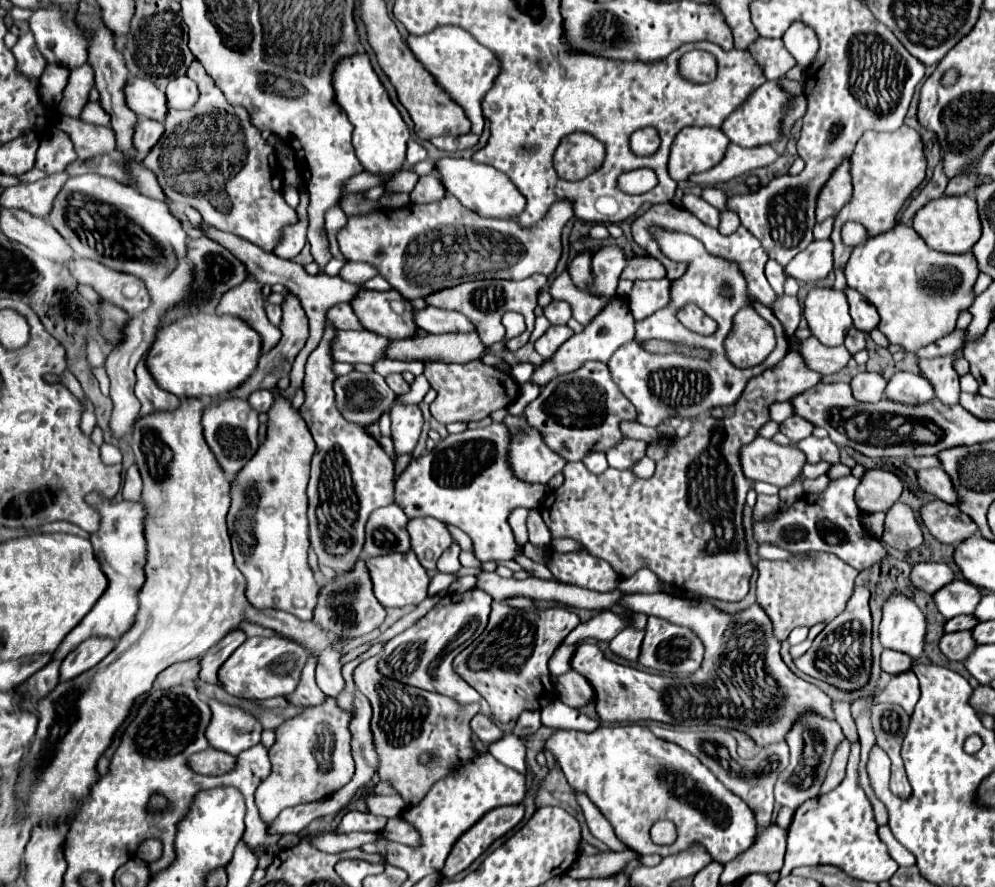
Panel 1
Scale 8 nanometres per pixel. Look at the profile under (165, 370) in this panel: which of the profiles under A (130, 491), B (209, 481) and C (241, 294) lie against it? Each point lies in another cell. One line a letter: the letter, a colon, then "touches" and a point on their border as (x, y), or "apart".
A: apart
B: touches (194, 398)
C: touches (243, 321)

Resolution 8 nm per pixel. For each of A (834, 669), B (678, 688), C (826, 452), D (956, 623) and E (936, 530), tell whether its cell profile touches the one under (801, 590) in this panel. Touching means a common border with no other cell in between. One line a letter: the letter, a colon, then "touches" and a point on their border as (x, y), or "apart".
A: touches (843, 608)
B: touches (770, 620)
C: apart
D: apart
E: apart

